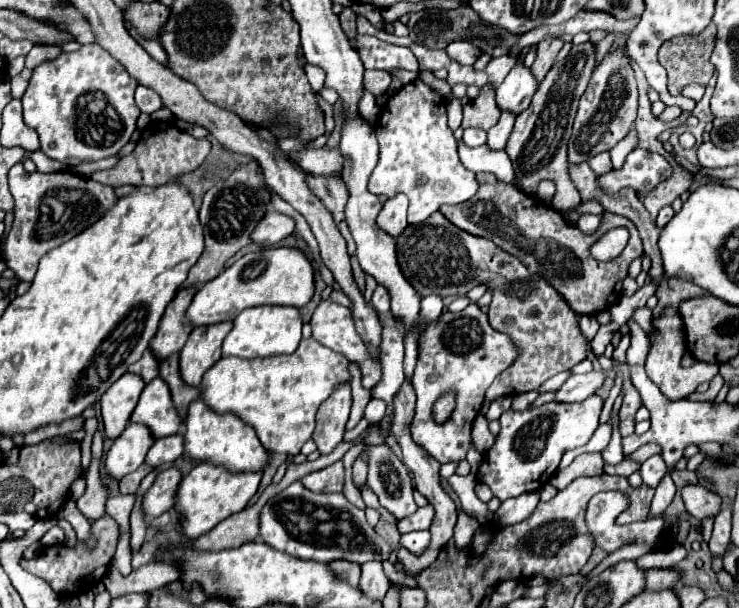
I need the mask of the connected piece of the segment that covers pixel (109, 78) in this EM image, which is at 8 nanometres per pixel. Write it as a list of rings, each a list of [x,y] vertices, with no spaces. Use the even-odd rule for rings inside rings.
[[[84,45],[74,53],[60,53],[56,59],[40,63],[30,79],[30,85],[22,97],[24,123],[36,129],[40,137],[42,151],[60,163],[78,165],[84,161],[98,161],[116,155],[136,129],[136,119],[140,109],[134,103],[134,91],[138,81],[128,75],[128,71],[100,45]]]

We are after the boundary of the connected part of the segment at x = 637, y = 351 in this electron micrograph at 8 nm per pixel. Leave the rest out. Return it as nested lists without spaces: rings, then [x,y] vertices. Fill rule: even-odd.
[[[628,323],[628,333],[630,333],[630,347],[628,347],[626,359],[628,359],[628,363],[644,365],[644,359],[650,349],[650,339],[638,323]]]

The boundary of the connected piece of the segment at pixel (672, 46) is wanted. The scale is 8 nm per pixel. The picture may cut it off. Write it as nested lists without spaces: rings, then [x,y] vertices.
[[[710,23],[698,35],[680,35],[680,37],[674,37],[674,39],[666,41],[660,47],[660,63],[668,73],[668,91],[672,95],[678,95],[682,91],[682,87],[690,85],[690,83],[708,85],[708,81],[710,81],[710,77],[714,73],[714,65],[710,63],[714,43],[716,43],[716,25]]]

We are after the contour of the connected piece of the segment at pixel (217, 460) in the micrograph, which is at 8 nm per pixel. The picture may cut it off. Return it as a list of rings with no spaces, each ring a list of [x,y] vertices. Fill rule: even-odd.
[[[202,397],[188,405],[184,427],[184,457],[192,463],[224,465],[230,471],[260,471],[268,463],[268,451],[260,445],[252,427],[248,427],[234,413],[216,413]]]

